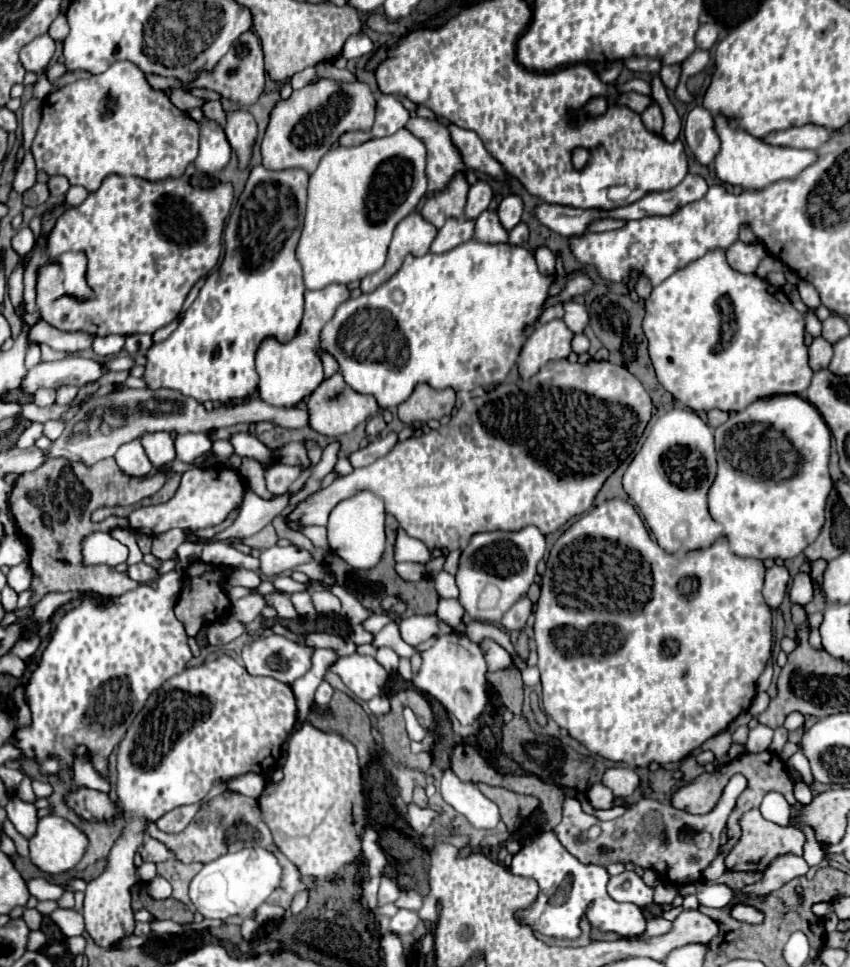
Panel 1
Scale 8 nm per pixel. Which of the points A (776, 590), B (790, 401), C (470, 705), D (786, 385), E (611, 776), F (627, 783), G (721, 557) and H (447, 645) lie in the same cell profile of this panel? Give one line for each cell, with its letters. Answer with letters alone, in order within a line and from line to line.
A
B
C H
D
E F
G

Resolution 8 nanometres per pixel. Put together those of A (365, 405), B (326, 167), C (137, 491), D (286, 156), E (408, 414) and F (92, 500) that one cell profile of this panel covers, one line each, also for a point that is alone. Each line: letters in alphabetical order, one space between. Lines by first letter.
A
B
C F
D
E

